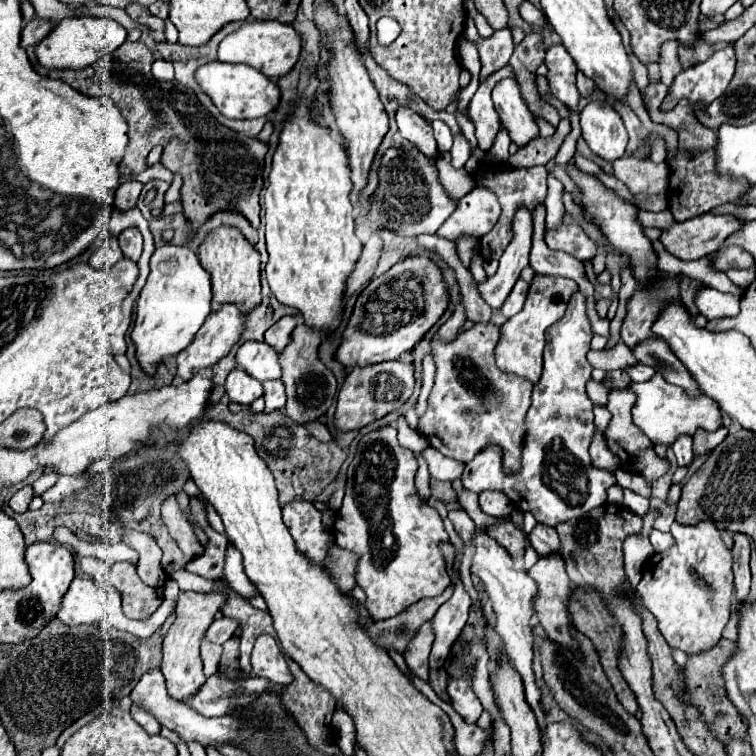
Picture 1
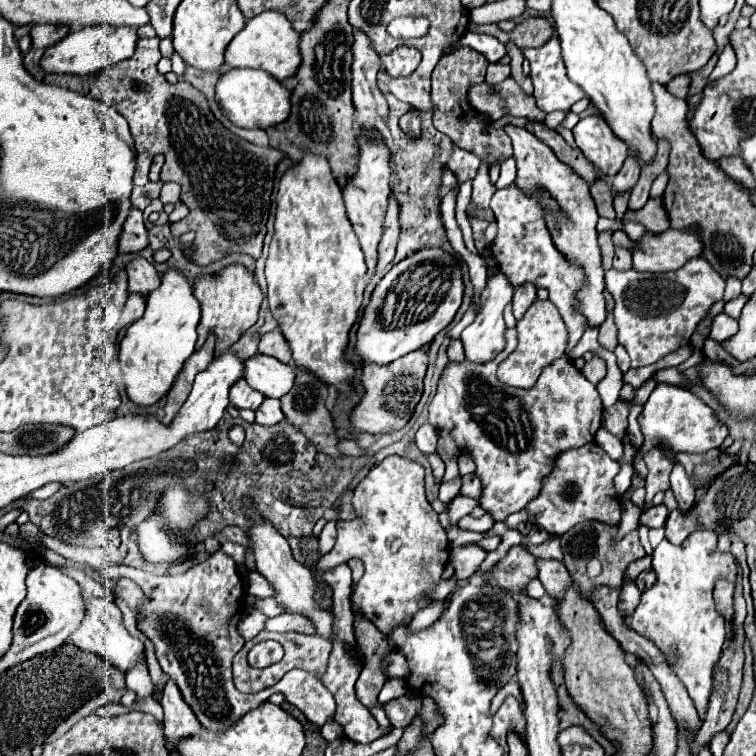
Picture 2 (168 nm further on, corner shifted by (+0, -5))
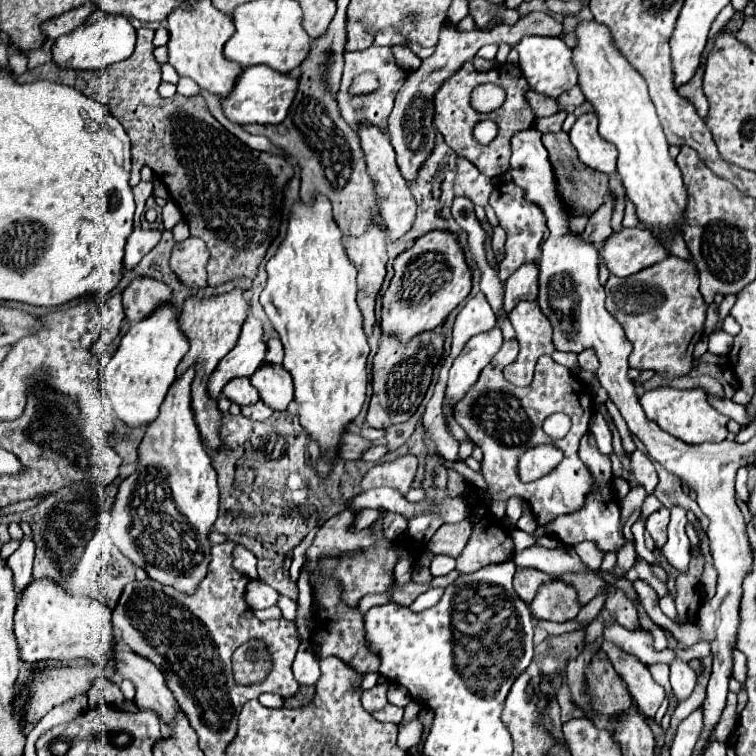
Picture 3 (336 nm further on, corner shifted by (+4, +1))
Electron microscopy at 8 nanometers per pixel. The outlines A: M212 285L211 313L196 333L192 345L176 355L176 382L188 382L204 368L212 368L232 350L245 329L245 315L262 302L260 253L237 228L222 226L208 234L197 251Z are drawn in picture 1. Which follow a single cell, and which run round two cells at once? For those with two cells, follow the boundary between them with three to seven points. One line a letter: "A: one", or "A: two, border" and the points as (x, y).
A: two, border (211, 311), (217, 310), (223, 304), (231, 303), (244, 315)

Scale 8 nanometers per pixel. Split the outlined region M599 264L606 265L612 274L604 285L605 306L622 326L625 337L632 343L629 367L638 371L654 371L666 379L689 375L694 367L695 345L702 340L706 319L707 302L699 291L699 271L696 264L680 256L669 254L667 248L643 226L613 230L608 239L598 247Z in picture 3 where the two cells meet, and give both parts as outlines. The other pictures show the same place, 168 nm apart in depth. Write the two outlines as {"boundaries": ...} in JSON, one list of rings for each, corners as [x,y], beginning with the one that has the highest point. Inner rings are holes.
{"boundaries":[[[[643,226],[613,230],[598,247],[599,264],[606,265],[612,276],[629,277],[663,261],[669,252]]],[[[669,254],[663,261],[629,277],[611,276],[604,285],[605,306],[632,343],[629,367],[654,371],[666,379],[689,375],[695,345],[702,340],[707,302],[699,291],[696,264]]]]}

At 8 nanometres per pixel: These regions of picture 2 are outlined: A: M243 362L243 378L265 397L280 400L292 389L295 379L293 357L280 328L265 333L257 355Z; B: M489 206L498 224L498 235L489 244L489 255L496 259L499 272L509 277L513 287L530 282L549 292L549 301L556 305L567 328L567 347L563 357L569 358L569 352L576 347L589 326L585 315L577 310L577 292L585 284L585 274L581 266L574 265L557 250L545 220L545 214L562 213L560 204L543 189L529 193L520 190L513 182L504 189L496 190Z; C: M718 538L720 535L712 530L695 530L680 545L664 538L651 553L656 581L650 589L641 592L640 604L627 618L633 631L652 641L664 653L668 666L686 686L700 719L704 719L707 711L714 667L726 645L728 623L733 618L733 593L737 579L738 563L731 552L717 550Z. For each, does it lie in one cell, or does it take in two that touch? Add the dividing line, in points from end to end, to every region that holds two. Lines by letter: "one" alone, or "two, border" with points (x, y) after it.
A: two, border (258, 353), (269, 354), (281, 362), (291, 364)
B: one
C: two, border (734, 582), (721, 578), (714, 585), (713, 590), (716, 608), (728, 622)

